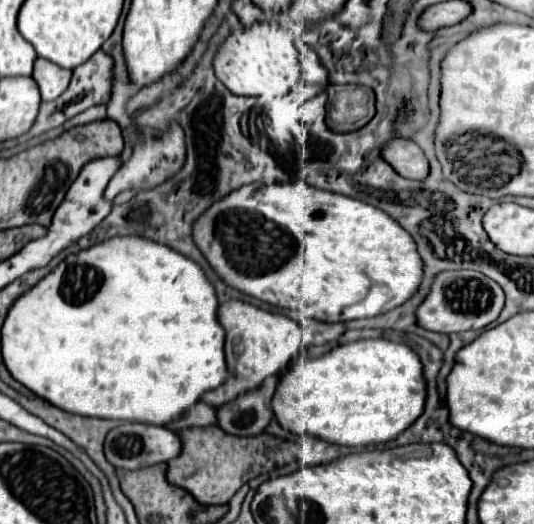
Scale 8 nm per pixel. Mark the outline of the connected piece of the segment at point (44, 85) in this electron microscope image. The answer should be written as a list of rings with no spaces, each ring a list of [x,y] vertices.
[[[37,59],[35,69],[33,69],[33,79],[37,81],[41,89],[43,101],[53,101],[59,95],[65,93],[71,81],[71,71],[63,69],[59,65],[53,65],[47,59]]]

